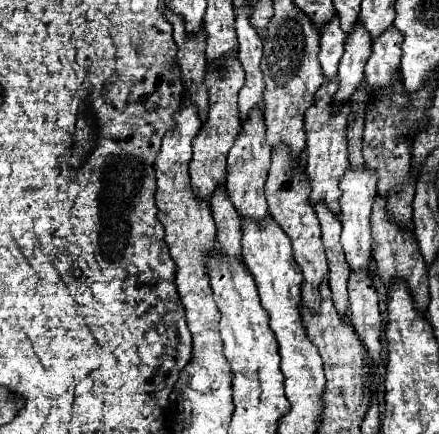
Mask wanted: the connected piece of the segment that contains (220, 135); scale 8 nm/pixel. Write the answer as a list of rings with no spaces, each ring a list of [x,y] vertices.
[[[237,63],[237,67],[233,67],[233,75],[225,75],[225,79],[217,79],[217,75],[205,73],[205,85],[209,91],[209,115],[205,127],[193,139],[193,159],[189,165],[191,187],[199,201],[209,201],[213,191],[225,183],[227,153],[241,131],[241,121],[237,119],[237,93],[243,87],[243,83],[245,83],[245,73],[241,63]]]

